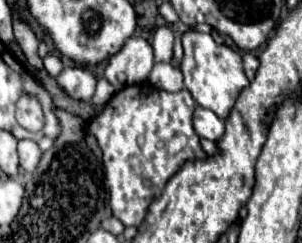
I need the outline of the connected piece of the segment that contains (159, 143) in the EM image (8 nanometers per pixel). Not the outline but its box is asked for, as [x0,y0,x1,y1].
[89,83,207,227]

